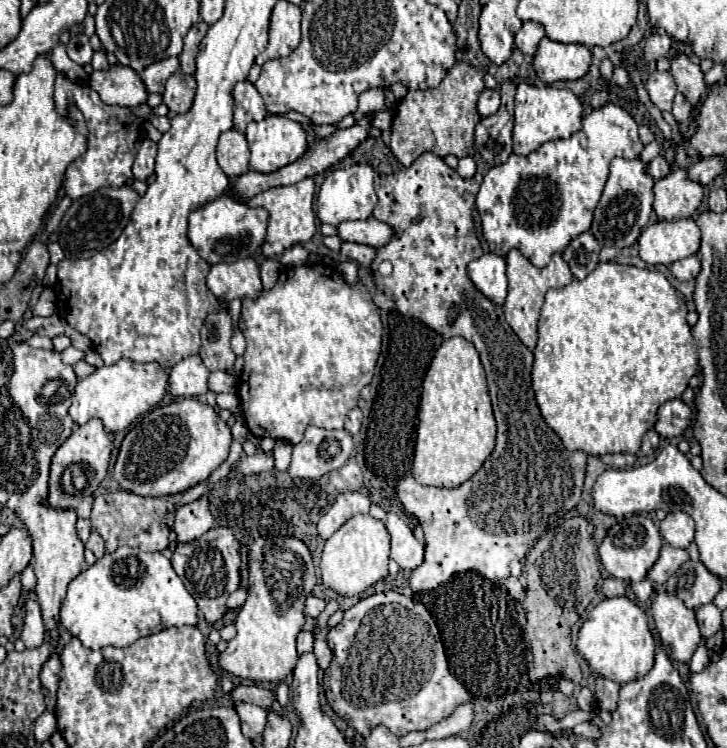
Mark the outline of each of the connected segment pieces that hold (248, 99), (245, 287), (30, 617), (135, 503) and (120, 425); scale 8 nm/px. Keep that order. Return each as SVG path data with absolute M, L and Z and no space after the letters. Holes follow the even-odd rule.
M241 81L233 89L233 99L235 99L235 117L233 117L233 127L237 131L245 131L245 127L251 121L261 121L267 115L265 103L255 89L253 83Z
M241 259L237 263L213 265L207 275L207 287L217 299L255 299L261 293L261 275L255 259Z
M21 589L21 593L23 593L23 599L25 599L25 605L23 605L25 623L23 623L23 631L21 631L21 641L25 643L27 649L35 649L45 639L45 625L43 625L43 619L41 619L37 595L23 591L23 589Z
M111 491L95 497L91 523L93 529L105 539L105 551L113 553L121 545L133 545L141 551L163 551L175 521L175 505L165 497L139 497L129 491ZM127 523L133 523L127 525Z
M121 359L111 367L99 367L93 375L79 379L73 391L73 403L69 415L77 425L85 425L89 419L101 419L107 433L127 429L135 417L155 407L167 389L167 371L159 363L133 363Z

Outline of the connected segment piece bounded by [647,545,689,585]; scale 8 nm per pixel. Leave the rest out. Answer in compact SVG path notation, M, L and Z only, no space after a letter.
M663 545L659 559L655 561L653 569L649 571L647 579L653 581L655 585L663 585L685 561L689 561L687 549L675 549L671 545Z

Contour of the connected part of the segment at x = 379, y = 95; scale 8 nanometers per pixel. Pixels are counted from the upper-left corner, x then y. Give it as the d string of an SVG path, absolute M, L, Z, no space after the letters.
M365 91L359 97L359 109L355 111L355 119L359 119L359 117L371 117L373 113L379 113L383 109L385 109L383 91Z

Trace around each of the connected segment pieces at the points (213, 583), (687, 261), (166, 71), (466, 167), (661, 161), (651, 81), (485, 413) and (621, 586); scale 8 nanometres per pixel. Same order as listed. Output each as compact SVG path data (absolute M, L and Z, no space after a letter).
M209 529L199 539L179 543L171 563L185 583L185 589L195 597L205 621L213 625L227 613L227 597L241 585L241 545L231 529Z
M691 255L691 257L685 257L685 259L679 259L671 265L671 273L675 275L675 279L679 281L689 281L689 279L695 279L697 273L701 271L701 261L697 255Z
M169 57L163 61L157 61L153 65L149 65L141 75L145 87L149 93L163 93L165 91L165 83L167 79L179 69L179 59L177 57Z
M463 157L463 159L459 159L457 173L459 173L461 177L473 177L473 175L475 175L475 161L473 161L471 157Z
M659 155L659 157L655 157L655 159L649 163L647 171L649 171L649 175L657 181L657 179L663 179L665 175L669 175L671 165L669 165L669 161L667 161L663 155Z
M655 71L647 79L647 91L651 101L661 109L661 111L671 111L673 97L677 93L677 83L671 75L671 71Z
M451 337L437 349L423 381L413 477L421 485L459 487L481 469L493 447L495 417L477 349L463 337Z
M605 579L603 585L601 585L601 591L605 597L617 597L617 595L625 595L625 583L619 581L619 579Z

